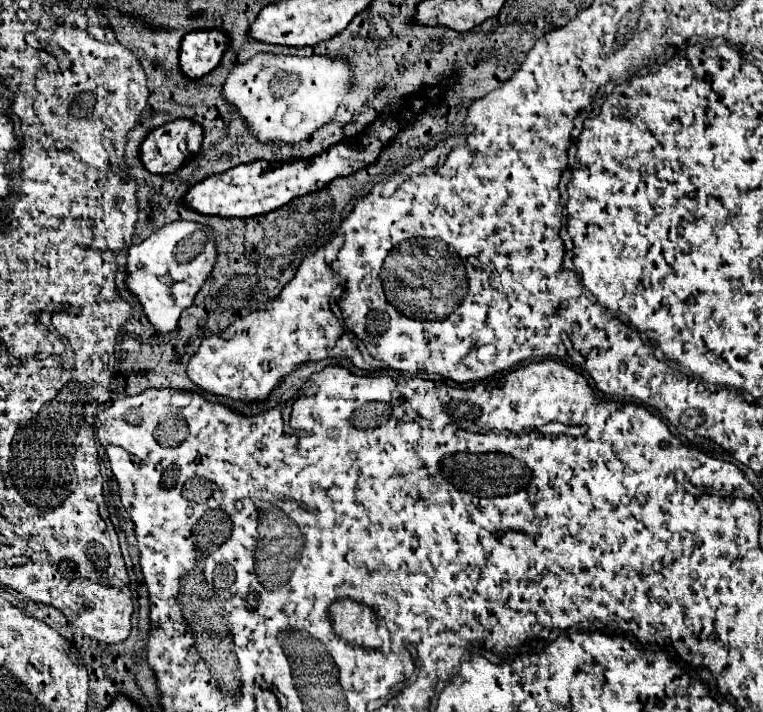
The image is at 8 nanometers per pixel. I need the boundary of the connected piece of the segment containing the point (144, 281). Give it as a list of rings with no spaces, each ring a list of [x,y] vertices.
[[[177,220],[153,232],[147,240],[129,248],[127,254],[127,284],[137,294],[149,322],[159,332],[177,328],[177,320],[185,308],[193,304],[195,294],[201,290],[217,262],[217,232],[193,220]]]

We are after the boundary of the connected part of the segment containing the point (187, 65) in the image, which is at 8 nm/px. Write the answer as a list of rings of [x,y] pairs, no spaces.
[[[195,30],[185,34],[179,50],[181,70],[189,78],[201,78],[217,68],[231,38],[219,30]]]

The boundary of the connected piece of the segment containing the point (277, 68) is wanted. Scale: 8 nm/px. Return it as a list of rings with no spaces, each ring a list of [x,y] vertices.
[[[259,52],[231,70],[223,86],[223,98],[241,112],[257,140],[301,142],[333,120],[347,92],[351,92],[353,80],[355,70],[345,56],[313,54],[311,58],[293,58],[291,54]]]

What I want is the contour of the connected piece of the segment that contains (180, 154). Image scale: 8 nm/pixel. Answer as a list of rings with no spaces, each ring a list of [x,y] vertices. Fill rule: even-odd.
[[[179,118],[151,130],[141,146],[141,160],[149,172],[171,174],[183,168],[203,144],[203,126]]]

